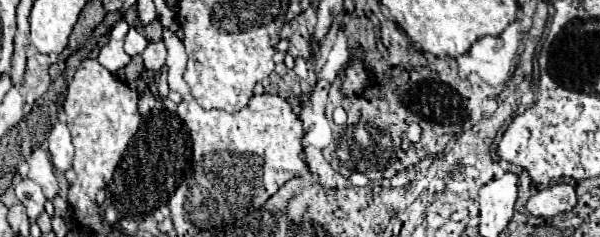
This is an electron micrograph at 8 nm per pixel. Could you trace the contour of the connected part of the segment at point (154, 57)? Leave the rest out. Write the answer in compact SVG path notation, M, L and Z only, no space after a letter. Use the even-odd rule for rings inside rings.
M163 41L159 43L149 43L147 49L143 51L143 61L145 67L151 71L159 71L165 65L165 57L167 57L167 49L163 45Z

